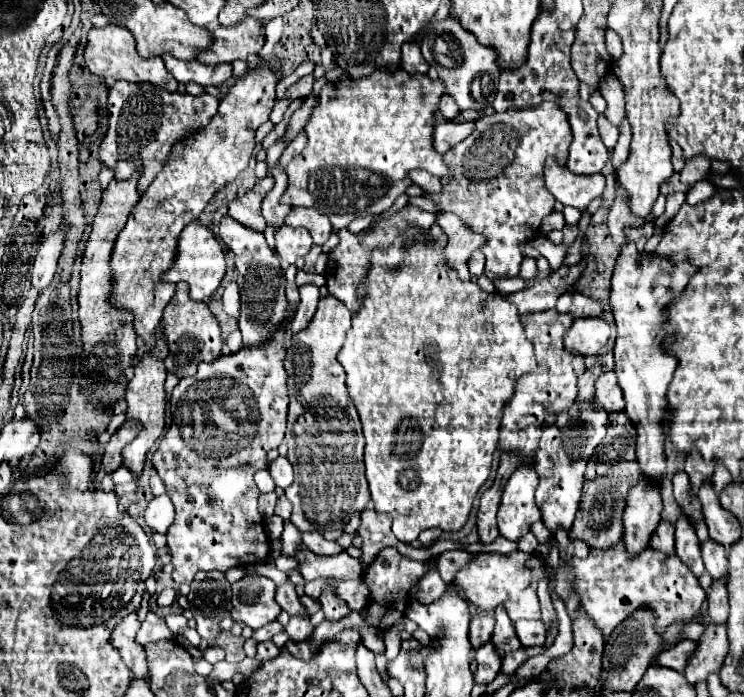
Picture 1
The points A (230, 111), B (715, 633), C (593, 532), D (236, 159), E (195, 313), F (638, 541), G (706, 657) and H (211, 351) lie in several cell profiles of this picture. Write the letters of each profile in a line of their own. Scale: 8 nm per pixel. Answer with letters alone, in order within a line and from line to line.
A D
B G
C
E H
F

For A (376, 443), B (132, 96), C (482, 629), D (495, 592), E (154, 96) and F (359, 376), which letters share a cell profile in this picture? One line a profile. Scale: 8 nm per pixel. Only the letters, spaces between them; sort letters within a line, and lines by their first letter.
A F
B E
C
D

